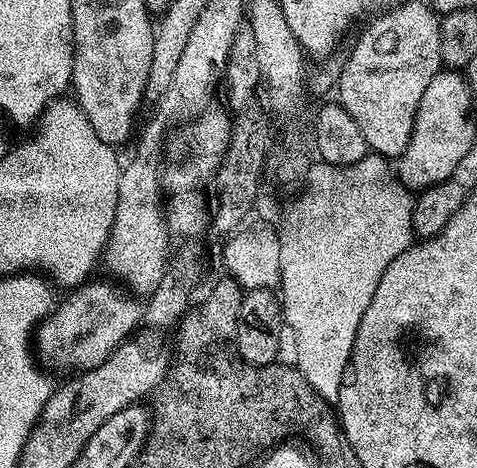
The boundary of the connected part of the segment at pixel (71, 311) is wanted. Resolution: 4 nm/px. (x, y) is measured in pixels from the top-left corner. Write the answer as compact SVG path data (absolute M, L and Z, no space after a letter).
M89 280L84 285L75 287L74 292L69 293L72 295L61 306L59 303L36 327L34 350L41 367L72 370L68 372L93 370L101 366L123 342L128 341L137 329L135 326L141 325L142 306L131 293L112 286Z

